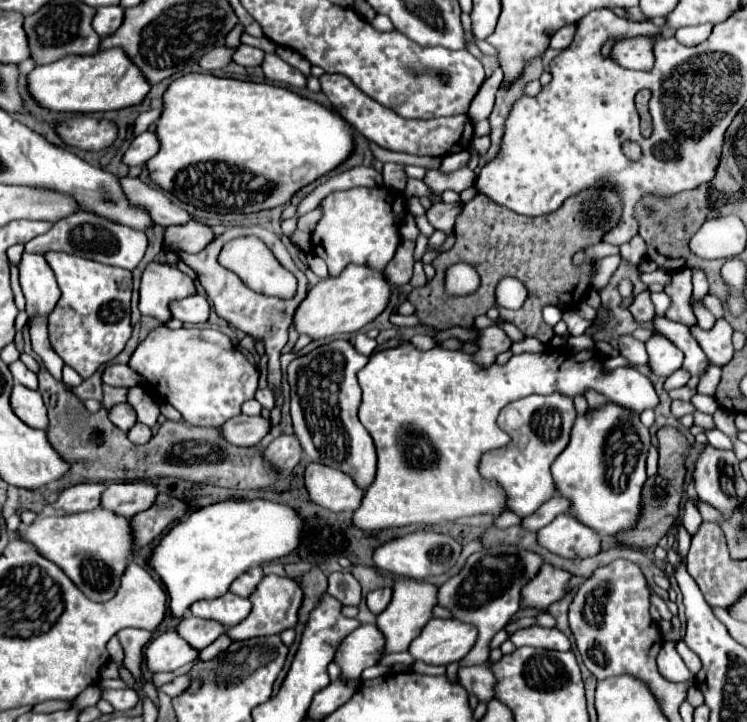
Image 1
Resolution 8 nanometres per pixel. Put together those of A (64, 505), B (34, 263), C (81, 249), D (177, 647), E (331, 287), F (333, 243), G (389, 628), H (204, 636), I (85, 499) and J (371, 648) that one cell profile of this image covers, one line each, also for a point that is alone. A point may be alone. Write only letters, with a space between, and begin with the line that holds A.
A I
B
C
D
E
F
G
H
J

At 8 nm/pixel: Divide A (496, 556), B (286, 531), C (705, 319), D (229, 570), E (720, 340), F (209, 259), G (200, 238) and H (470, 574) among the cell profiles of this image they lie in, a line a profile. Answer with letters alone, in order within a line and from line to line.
A H
B D
C
E
F
G

